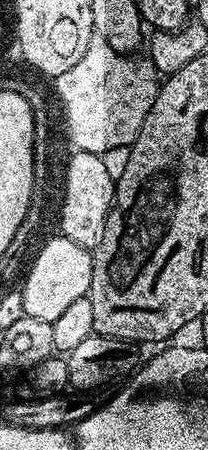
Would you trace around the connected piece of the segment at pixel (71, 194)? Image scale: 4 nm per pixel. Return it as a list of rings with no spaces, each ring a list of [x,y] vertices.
[[[75,150],[67,162],[67,171],[63,174],[63,207],[59,210],[59,226],[62,237],[94,248],[103,234],[103,225],[107,223],[107,213],[115,202],[115,183],[105,168],[102,157],[93,152]]]

